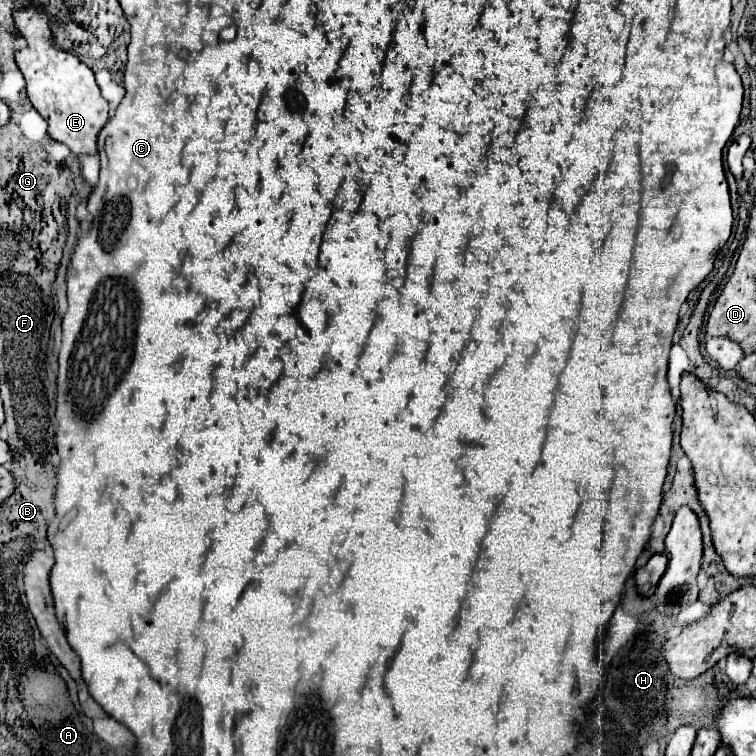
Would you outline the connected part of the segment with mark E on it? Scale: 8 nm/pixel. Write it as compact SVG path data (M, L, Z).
M40 9L14 11L16 27L26 39L26 49L16 53L16 63L28 83L28 99L34 109L48 121L48 133L52 139L64 143L74 155L94 155L96 137L108 121L108 101L102 97L96 85L94 71L76 59L72 53L54 47L48 27L48 15Z

